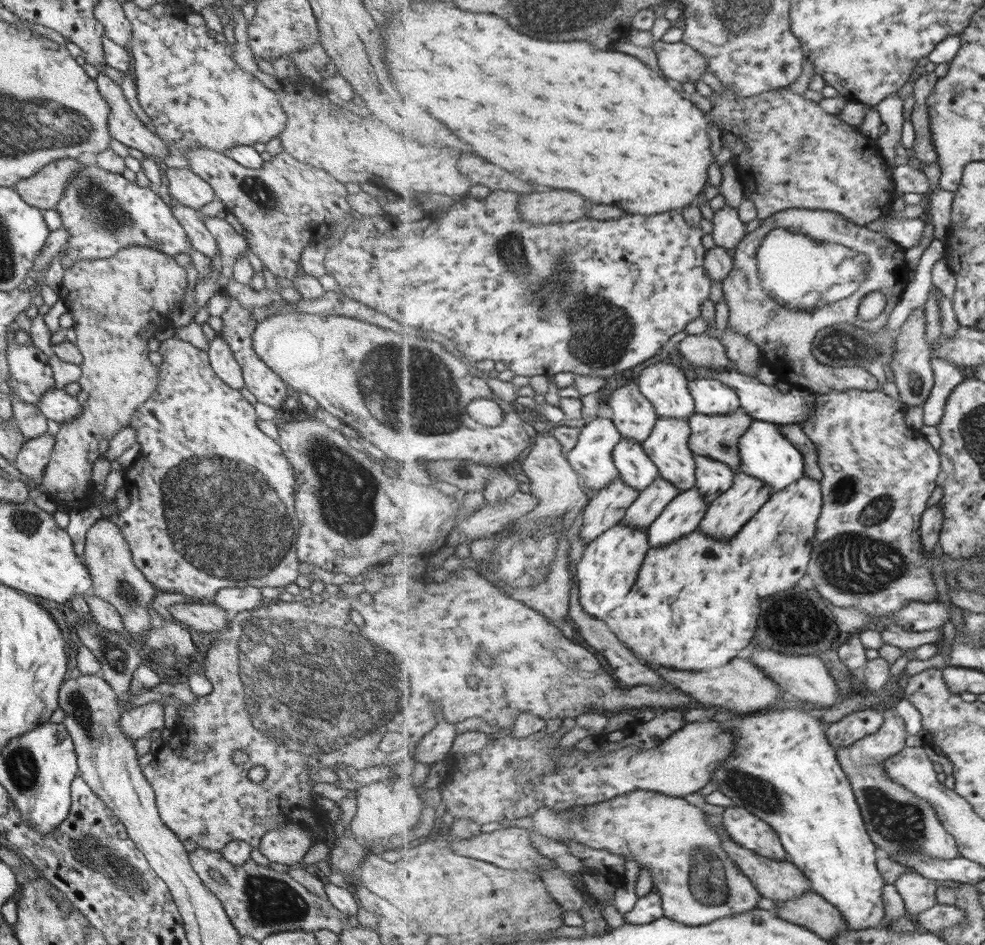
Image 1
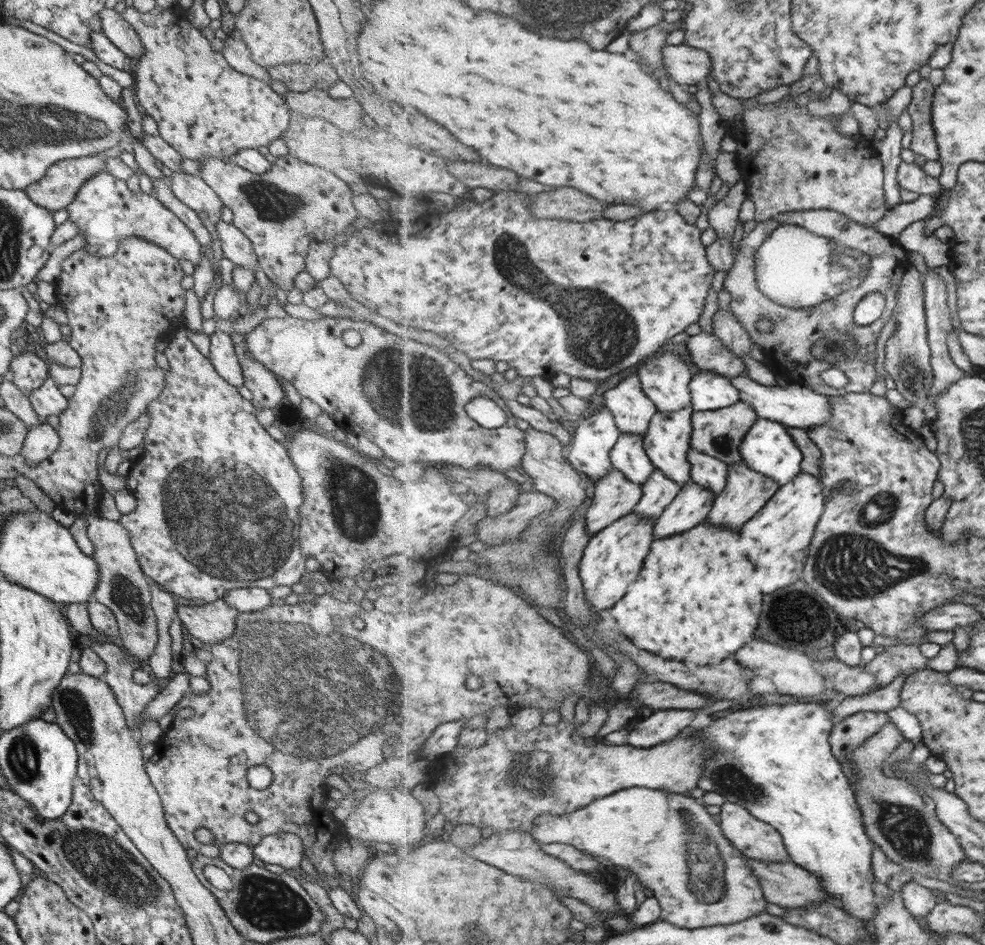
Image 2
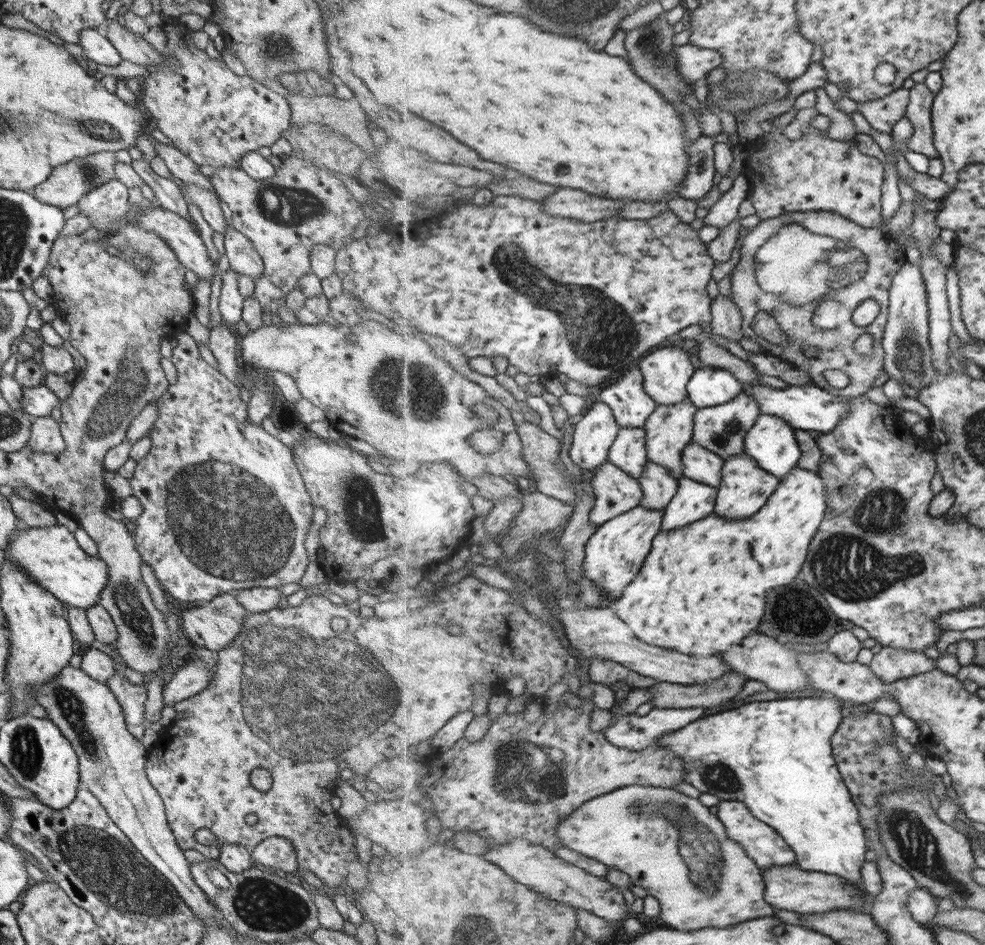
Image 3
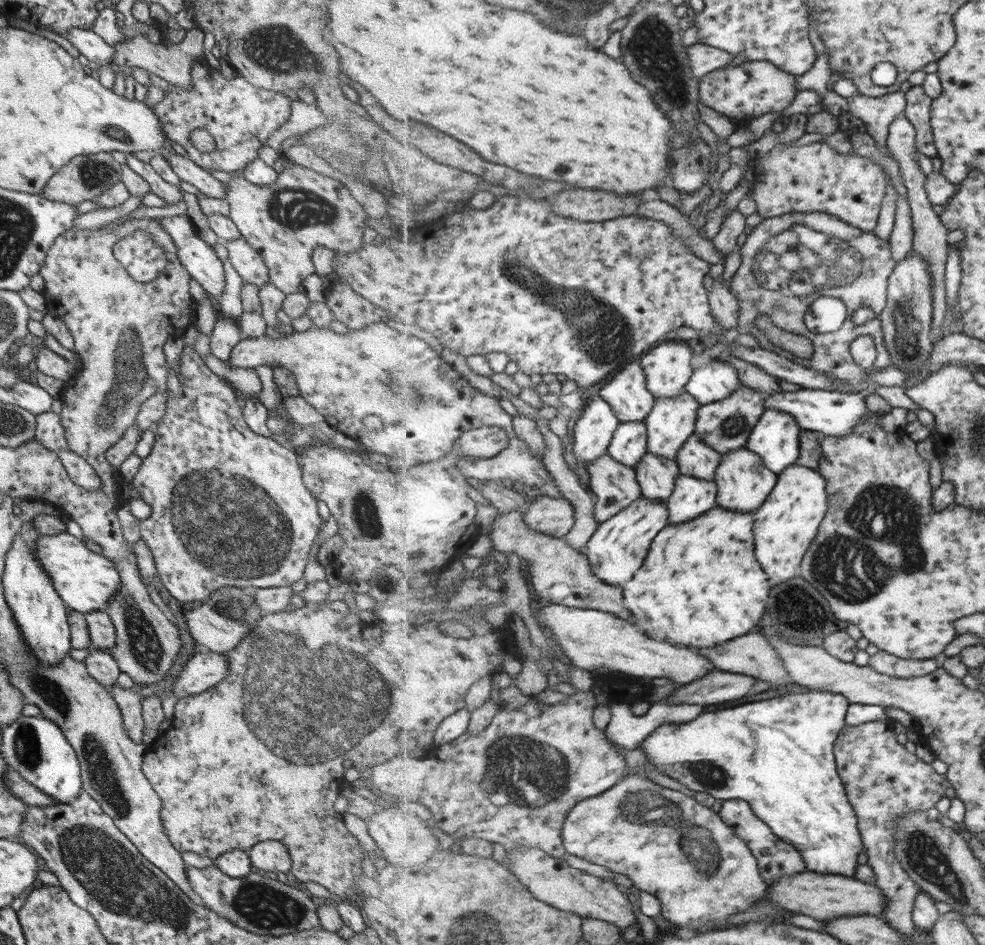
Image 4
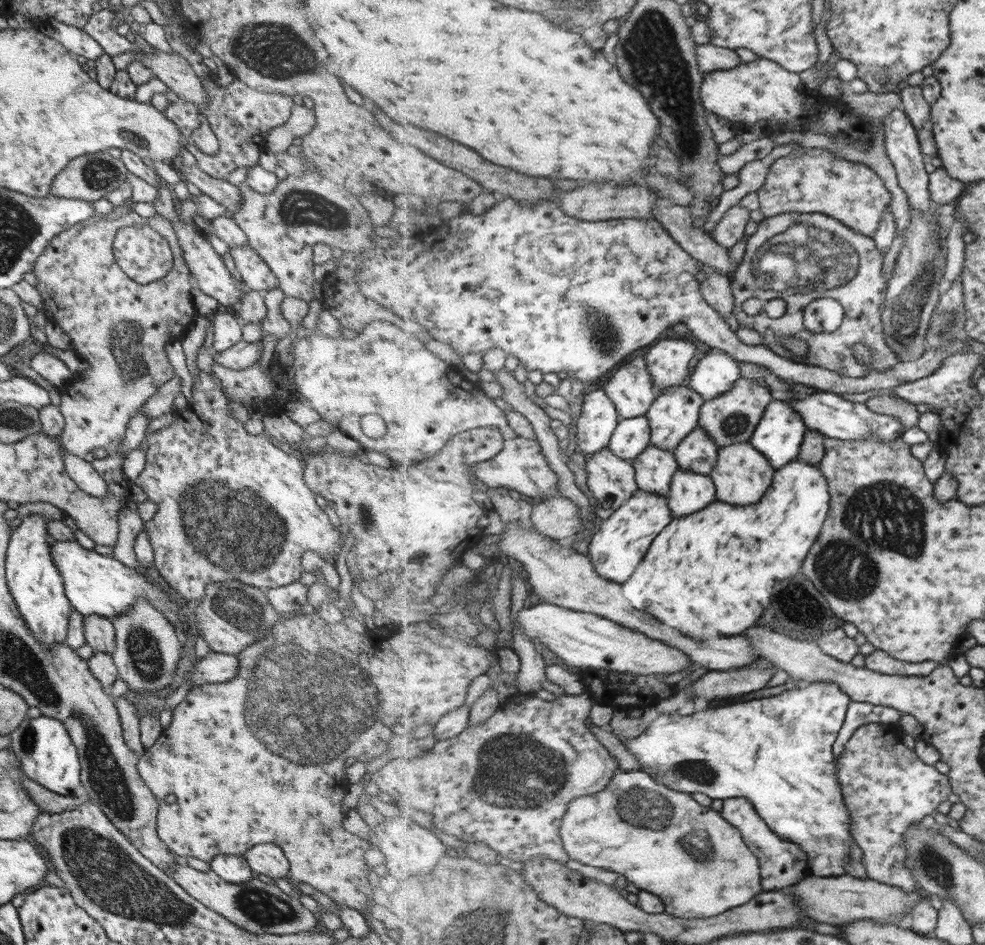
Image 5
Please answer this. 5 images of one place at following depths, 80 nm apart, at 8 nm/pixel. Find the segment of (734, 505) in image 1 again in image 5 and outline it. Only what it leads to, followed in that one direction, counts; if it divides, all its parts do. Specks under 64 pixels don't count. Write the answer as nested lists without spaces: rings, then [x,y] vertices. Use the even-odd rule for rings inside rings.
[[[747,441],[720,448],[716,468],[709,475],[716,484],[719,501],[749,506],[749,504],[757,504],[768,492],[775,473],[776,468],[769,458],[757,450],[751,441]]]

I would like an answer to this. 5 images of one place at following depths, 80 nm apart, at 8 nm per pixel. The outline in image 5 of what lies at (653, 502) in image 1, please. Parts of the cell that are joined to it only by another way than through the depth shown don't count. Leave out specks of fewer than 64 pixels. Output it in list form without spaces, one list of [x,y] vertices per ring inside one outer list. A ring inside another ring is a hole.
[[[650,444],[632,463],[641,490],[668,496],[673,475],[680,469],[673,451]]]

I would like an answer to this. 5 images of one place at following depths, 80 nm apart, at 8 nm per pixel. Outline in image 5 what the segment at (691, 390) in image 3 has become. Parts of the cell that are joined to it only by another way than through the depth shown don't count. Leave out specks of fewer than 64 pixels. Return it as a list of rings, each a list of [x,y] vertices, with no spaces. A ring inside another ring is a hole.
[[[710,349],[699,360],[687,383],[707,400],[722,397],[742,377],[740,361],[728,352]]]

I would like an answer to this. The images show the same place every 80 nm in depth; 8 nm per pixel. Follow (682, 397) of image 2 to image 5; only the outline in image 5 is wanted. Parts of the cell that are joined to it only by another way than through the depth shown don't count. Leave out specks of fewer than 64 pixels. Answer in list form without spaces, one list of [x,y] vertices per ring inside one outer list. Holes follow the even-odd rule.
[[[674,336],[663,339],[645,352],[657,392],[687,384],[693,369],[691,360],[698,353],[692,341]]]

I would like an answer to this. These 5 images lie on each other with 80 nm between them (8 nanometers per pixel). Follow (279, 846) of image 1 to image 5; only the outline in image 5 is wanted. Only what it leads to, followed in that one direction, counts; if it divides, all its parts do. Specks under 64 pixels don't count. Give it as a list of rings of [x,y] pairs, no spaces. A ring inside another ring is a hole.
[[[257,843],[248,848],[243,857],[253,872],[272,881],[283,879],[288,873],[288,860],[283,851],[274,844]]]

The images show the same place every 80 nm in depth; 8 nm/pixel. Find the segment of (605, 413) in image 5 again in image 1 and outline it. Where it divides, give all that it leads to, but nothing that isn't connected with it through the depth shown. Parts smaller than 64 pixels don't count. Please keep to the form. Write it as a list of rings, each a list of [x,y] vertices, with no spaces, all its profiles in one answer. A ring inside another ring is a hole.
[[[595,417],[589,420],[581,429],[574,448],[566,453],[568,461],[583,477],[583,484],[596,491],[604,489],[611,481],[620,475],[613,460],[613,453],[620,444],[623,435],[611,418]]]

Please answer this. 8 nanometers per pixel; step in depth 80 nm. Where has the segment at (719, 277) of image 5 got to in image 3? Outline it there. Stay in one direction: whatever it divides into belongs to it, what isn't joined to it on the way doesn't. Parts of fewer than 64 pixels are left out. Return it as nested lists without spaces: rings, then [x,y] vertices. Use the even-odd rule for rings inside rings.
[[[718,294],[712,301],[711,328],[715,334],[737,342],[744,336],[743,317],[732,295]]]

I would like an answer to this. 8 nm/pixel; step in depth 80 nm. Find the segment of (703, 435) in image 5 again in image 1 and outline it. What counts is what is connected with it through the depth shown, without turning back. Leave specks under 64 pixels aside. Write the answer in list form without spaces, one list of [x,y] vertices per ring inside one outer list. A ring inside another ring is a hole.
[[[696,455],[695,459],[697,463],[696,487],[711,504],[734,485],[736,470],[707,455]]]

